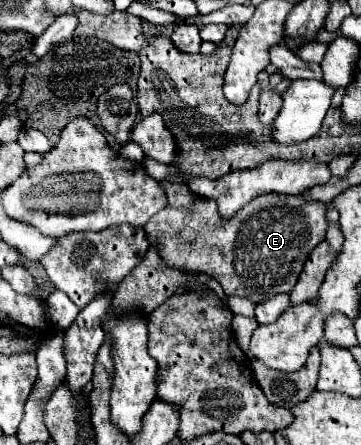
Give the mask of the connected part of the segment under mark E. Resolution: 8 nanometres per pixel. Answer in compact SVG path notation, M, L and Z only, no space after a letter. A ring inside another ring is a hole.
M261 194L247 202L233 218L221 218L217 210L217 202L197 196L189 210L181 208L163 208L159 210L147 224L145 232L149 244L155 246L169 268L189 270L189 272L203 272L215 278L225 294L249 298L251 302L259 304L277 294L291 292L309 252L325 240L327 232L327 206L323 202L309 202L301 196L285 196L285 194Z

